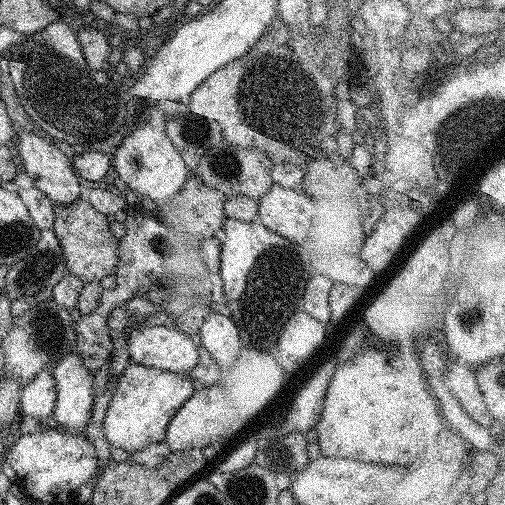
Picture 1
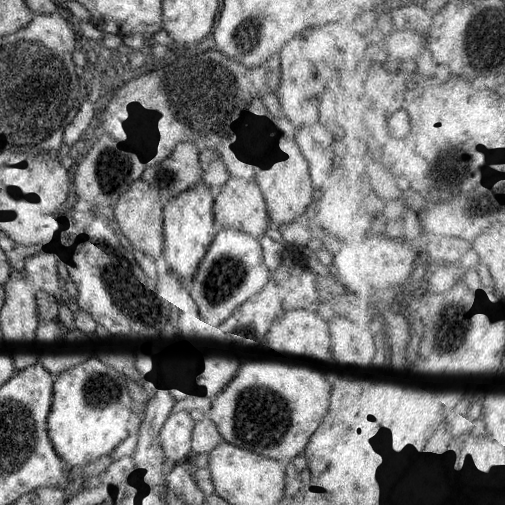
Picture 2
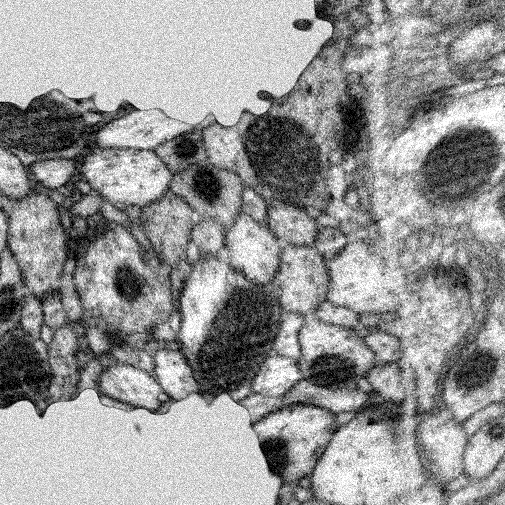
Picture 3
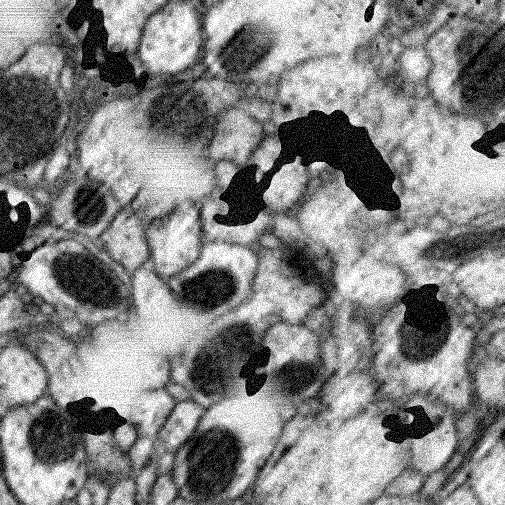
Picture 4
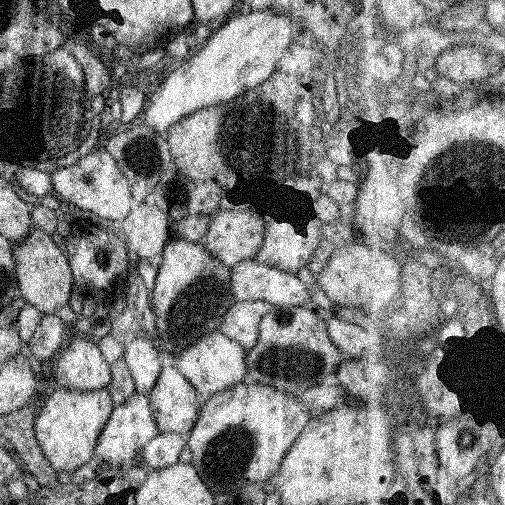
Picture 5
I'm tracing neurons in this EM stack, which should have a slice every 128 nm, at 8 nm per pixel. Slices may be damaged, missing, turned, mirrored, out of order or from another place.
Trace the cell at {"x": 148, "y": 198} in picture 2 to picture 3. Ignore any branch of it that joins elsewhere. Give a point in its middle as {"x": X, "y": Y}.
{"x": 167, "y": 227}

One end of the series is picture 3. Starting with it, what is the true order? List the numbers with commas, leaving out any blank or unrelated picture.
3, 1, 5, 2, 4

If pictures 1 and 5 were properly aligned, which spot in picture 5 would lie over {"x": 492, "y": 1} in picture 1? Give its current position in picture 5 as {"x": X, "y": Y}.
{"x": 476, "y": 53}

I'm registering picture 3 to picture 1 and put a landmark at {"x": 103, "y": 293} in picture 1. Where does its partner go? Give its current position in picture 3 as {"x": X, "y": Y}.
{"x": 66, "y": 329}

